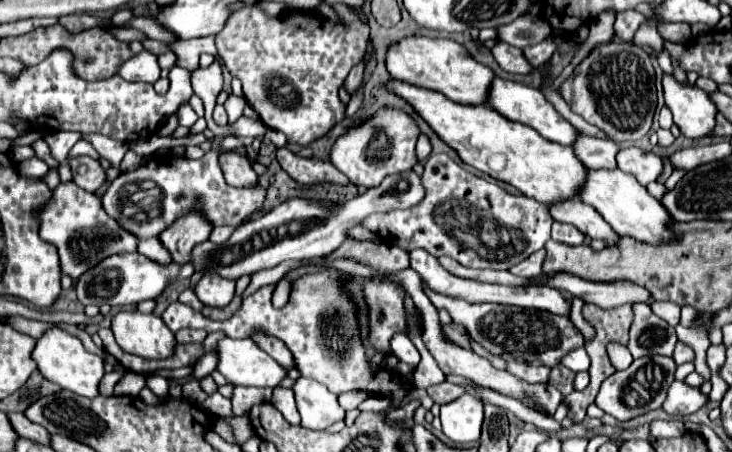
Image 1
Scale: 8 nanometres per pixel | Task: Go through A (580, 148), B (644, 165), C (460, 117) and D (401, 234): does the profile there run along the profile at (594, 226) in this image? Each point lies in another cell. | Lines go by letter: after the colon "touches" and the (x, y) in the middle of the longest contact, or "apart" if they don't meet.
A: apart
B: apart
C: touches (561, 198)
D: touches (549, 212)

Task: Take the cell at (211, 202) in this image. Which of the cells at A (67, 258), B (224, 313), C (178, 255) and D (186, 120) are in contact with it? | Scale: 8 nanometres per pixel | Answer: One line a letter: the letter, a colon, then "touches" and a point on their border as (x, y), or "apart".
A: touches (116, 221)
B: apart
C: touches (185, 215)
D: apart

